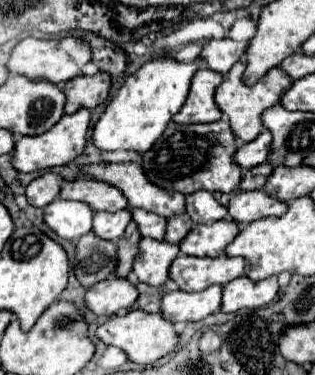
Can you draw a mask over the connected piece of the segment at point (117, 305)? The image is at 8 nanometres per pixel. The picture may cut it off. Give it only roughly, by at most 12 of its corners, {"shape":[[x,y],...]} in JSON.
{"shape":[[114,276],[84,294],[96,316],[116,316],[138,298],[136,286]]}

